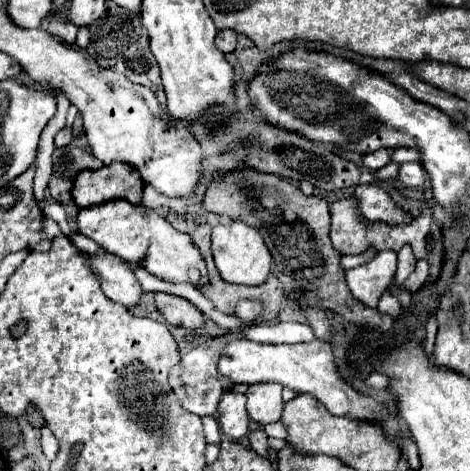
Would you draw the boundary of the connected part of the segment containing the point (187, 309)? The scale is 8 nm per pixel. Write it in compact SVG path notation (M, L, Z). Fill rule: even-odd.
M158 292L154 300L156 300L156 308L162 312L168 324L190 328L190 330L204 326L202 312L188 300L172 294L162 294L162 292Z

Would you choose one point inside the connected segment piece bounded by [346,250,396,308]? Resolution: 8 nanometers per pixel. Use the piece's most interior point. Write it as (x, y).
(365, 282)

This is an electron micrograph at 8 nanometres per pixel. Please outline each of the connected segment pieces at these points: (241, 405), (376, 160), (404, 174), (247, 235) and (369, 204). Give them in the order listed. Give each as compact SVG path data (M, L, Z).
M222 394L218 404L218 424L220 430L230 440L240 440L248 432L250 418L246 414L246 396L244 394Z
M381 148L376 152L364 155L362 158L362 163L370 169L380 169L390 162L390 157L393 151L393 148Z
M406 162L406 164L400 164L396 180L400 184L404 184L406 188L414 188L426 180L426 172L422 170L422 166L418 162Z
M234 218L228 222L224 220L212 230L212 254L218 272L226 282L258 286L266 282L266 278L270 276L272 256L264 244L264 238L260 236L260 232L246 226L242 220L234 220Z
M360 184L354 188L354 196L366 220L370 222L384 222L388 226L402 226L410 224L414 216L398 206L386 190L376 184Z

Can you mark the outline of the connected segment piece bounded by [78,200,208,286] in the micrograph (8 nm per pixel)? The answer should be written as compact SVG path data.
M112 200L112 202L96 204L90 208L80 208L78 210L78 232L92 238L106 252L130 264L140 264L152 276L164 282L172 282L172 284L190 282L188 272L190 268L196 268L200 272L198 286L208 286L206 262L198 246L192 242L192 236L178 232L168 220L164 220L156 212L140 212L140 206L128 204L124 200Z

